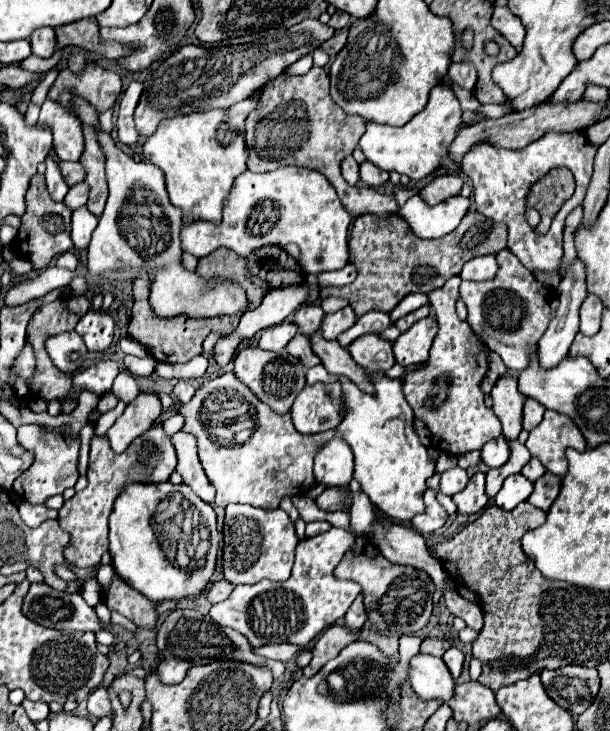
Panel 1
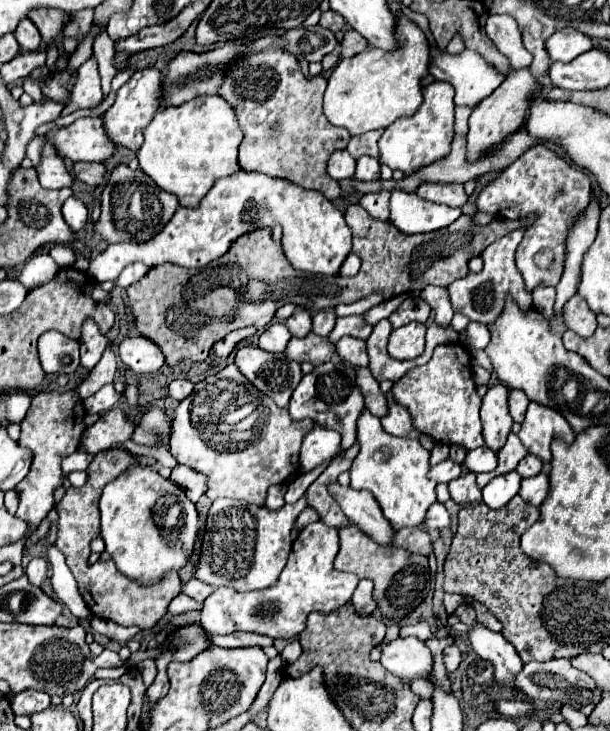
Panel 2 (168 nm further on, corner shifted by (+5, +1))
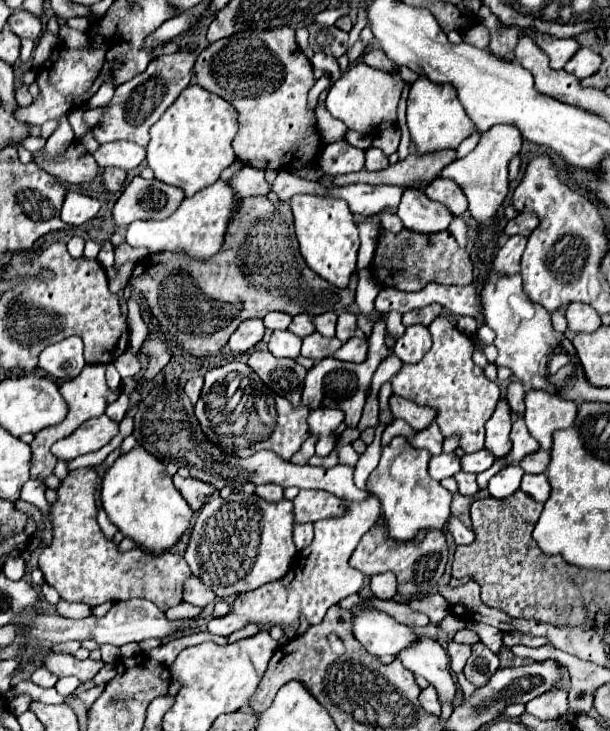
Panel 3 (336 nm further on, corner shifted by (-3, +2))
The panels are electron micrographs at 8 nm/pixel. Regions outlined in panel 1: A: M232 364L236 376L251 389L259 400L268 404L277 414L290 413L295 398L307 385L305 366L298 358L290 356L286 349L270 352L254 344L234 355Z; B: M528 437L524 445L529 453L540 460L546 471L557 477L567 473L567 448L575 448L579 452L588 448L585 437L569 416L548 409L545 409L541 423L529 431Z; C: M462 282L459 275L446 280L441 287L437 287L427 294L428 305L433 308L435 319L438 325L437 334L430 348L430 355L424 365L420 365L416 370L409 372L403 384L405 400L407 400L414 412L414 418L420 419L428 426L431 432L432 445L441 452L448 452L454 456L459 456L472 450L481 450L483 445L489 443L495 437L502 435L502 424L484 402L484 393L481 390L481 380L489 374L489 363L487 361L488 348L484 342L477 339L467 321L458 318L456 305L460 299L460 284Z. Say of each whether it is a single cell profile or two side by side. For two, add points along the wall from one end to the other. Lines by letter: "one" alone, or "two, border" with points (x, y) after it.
A: one
B: one
C: one

